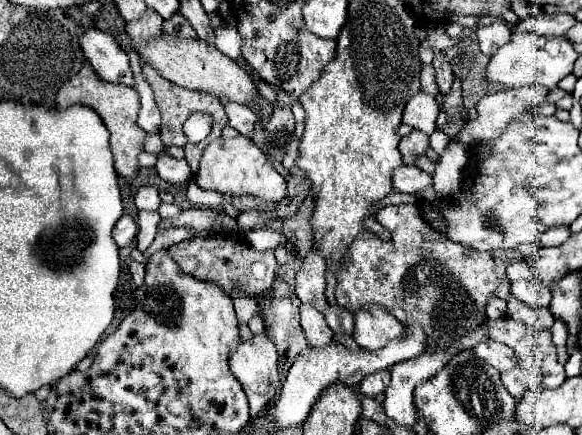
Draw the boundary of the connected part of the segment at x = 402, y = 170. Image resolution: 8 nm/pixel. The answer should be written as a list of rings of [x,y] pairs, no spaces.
[[[399,166],[393,172],[393,186],[395,192],[407,192],[407,194],[417,194],[423,188],[431,186],[433,178],[431,174],[423,172],[417,166]]]

